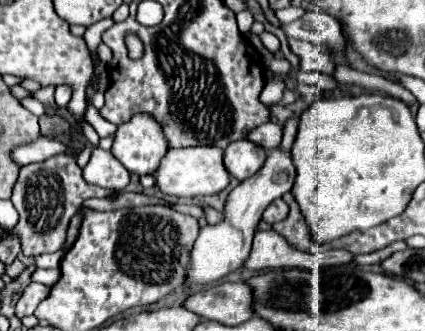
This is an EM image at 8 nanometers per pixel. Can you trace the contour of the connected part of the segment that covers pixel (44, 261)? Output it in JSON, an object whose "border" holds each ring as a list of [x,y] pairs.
{"border":[[[58,250],[54,254],[42,254],[42,256],[34,258],[34,264],[36,264],[36,268],[58,268],[62,256],[64,256],[64,250]]]}

